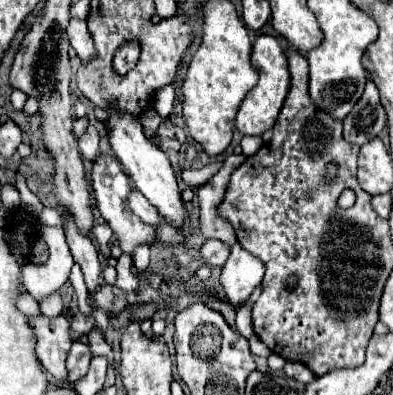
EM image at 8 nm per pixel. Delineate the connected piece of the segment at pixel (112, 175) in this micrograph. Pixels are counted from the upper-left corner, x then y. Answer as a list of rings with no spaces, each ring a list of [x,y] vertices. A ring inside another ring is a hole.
[[[98,154],[98,160],[94,160],[92,164],[92,172],[90,172],[90,186],[92,186],[92,194],[94,194],[94,204],[100,210],[102,218],[110,224],[110,228],[114,230],[114,234],[118,236],[120,248],[124,252],[132,252],[136,246],[140,246],[142,242],[150,242],[154,246],[154,228],[152,226],[144,226],[142,220],[138,220],[138,216],[134,216],[130,212],[128,206],[128,194],[130,194],[130,180],[122,170],[122,164],[118,164],[118,160],[114,160],[112,154]]]

